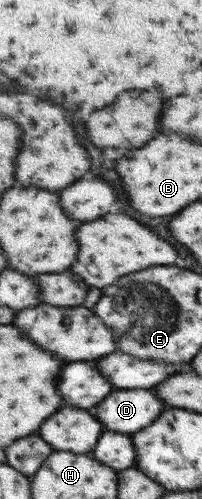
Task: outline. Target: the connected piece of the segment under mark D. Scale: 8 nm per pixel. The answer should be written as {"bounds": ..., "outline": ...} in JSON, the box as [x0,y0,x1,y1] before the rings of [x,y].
{"bounds":[93,389,169,434],"outline":[[[118,389],[93,412],[107,431],[133,434],[150,427],[167,409],[169,406],[151,389]]]}

